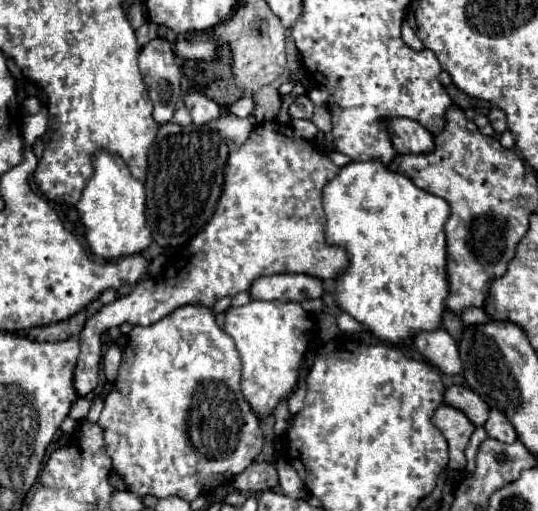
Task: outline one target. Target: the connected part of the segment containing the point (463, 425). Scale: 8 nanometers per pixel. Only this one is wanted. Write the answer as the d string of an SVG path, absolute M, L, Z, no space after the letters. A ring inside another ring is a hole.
M441 405L435 411L431 421L449 443L449 469L465 471L465 465L467 465L465 447L469 443L469 437L475 431L475 425L461 411L449 405Z

